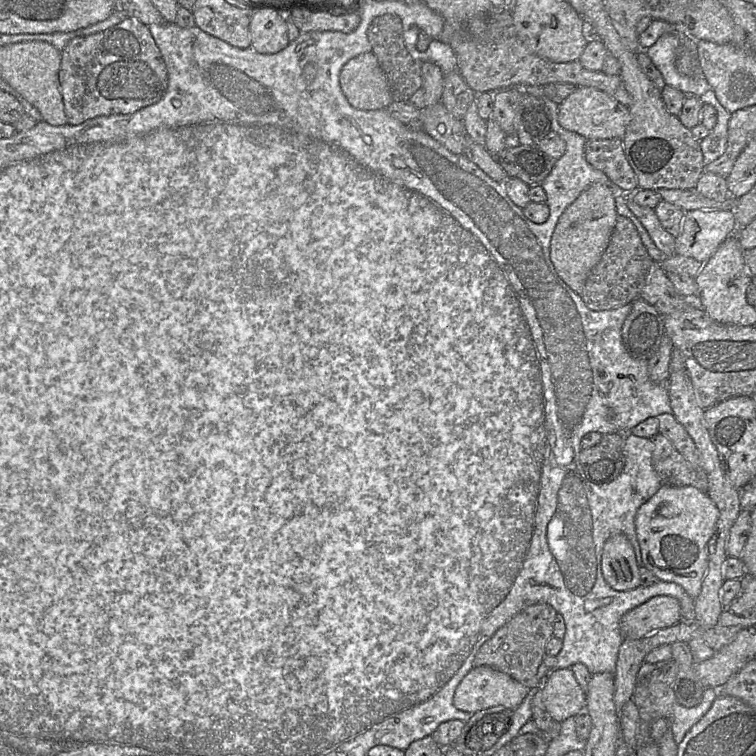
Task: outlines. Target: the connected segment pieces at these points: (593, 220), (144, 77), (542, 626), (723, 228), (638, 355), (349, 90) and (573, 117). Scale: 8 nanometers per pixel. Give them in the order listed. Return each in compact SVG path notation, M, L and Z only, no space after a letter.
M593 184L579 195L558 220L551 238L550 258L562 281L580 296L587 277L609 244L617 217L616 197L612 189L603 184Z
M126 17L102 32L71 39L61 51L58 80L67 123L77 125L98 116L134 113L156 103L168 86L168 71L148 26Z
M547 603L526 607L482 645L474 660L474 667L489 666L509 675L531 691L536 691L541 680L550 673L550 669L543 664L543 659L546 656L546 644L554 637L554 621L557 614Z
M731 210L687 211L681 231L675 238L674 252L704 263L736 232L737 223Z
M642 299L632 302L621 328L623 344L636 359L648 360L665 335L664 316Z
M372 51L350 59L341 70L339 82L355 109L387 109L394 101L387 77Z
M577 86L559 105L559 123L565 130L575 132L589 140L622 139L630 123L628 107L607 93L593 87Z

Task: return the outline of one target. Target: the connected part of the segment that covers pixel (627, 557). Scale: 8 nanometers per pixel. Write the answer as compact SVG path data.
M614 534L606 541L602 552L601 570L604 579L613 589L627 591L639 587L640 566L625 535Z

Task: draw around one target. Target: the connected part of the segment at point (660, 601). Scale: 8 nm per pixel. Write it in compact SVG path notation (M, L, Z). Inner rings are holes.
M655 596L627 612L620 621L624 639L641 639L681 621L679 601L673 596Z

